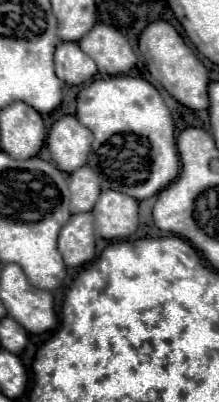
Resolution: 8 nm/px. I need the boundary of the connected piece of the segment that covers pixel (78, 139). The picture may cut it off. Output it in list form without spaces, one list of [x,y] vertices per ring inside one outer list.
[[[62,116],[58,122],[54,122],[48,134],[48,150],[54,166],[68,174],[84,166],[88,160],[90,142],[90,130],[86,130],[76,116]]]

